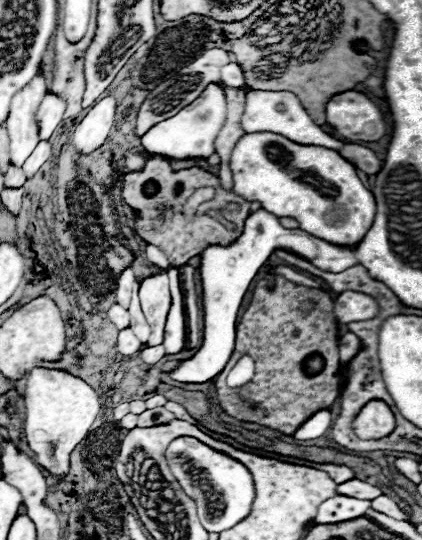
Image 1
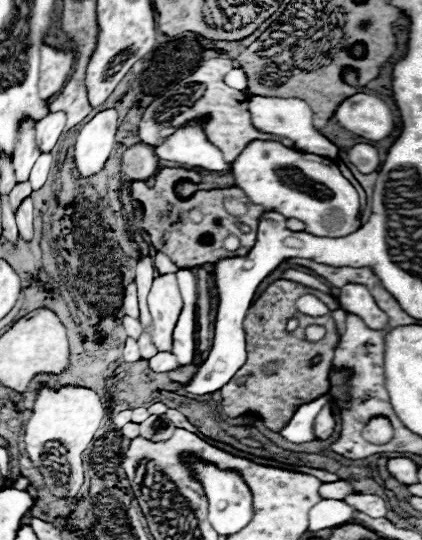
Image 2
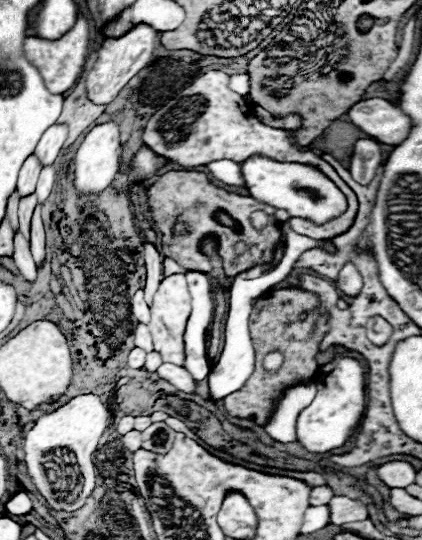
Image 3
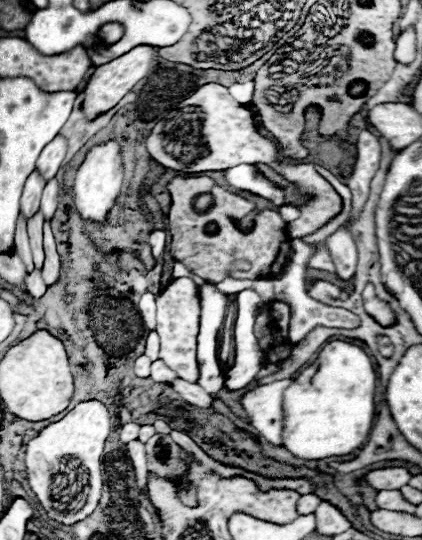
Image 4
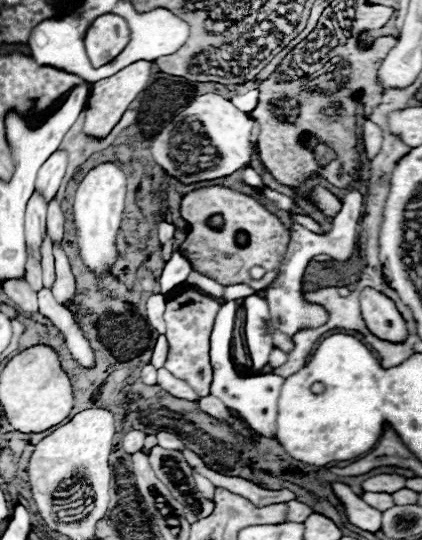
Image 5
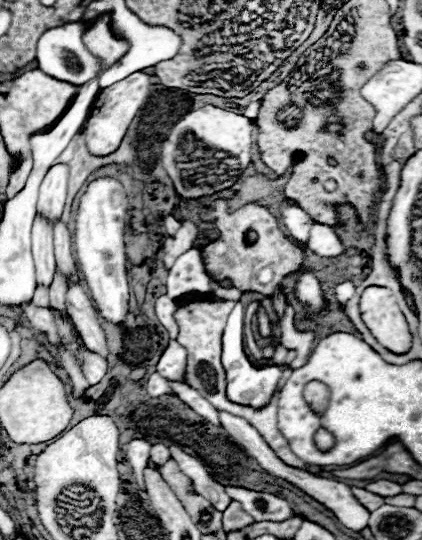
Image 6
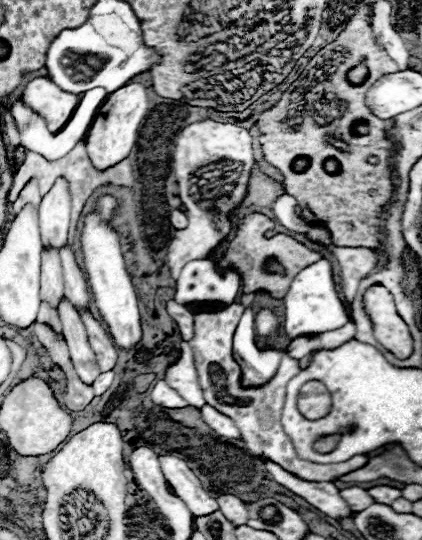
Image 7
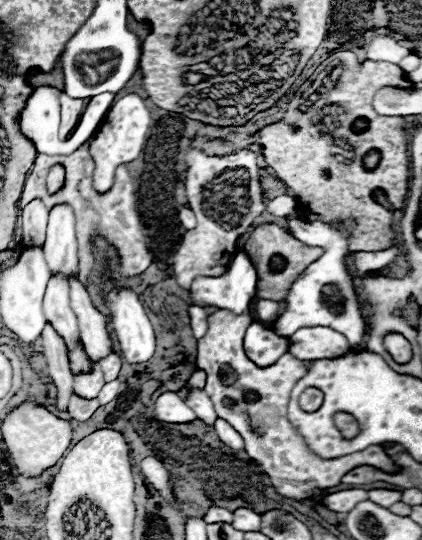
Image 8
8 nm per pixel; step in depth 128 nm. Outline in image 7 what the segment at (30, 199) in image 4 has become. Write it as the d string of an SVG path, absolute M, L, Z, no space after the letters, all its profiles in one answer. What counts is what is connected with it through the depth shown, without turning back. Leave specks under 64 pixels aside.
M44 248L42 250L42 266L40 266L40 296L42 300L50 302L54 308L58 306L60 298L64 296L64 280L62 280L62 266L58 250Z

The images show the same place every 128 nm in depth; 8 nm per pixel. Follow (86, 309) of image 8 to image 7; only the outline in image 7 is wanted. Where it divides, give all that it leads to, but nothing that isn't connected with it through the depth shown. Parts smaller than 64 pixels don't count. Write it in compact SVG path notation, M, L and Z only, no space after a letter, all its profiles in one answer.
M66 244L64 248L60 248L60 260L62 260L62 274L64 274L64 294L66 298L76 306L90 306L90 292L88 292L88 284L84 278L84 272L80 270L80 266L76 264L76 256L74 250Z

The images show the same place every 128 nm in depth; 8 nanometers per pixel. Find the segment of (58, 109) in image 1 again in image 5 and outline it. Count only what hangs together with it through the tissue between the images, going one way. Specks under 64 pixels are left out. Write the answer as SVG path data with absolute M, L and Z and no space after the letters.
M56 150L38 170L38 178L36 178L36 188L40 190L40 194L50 200L54 198L54 194L58 192L62 178L66 174L66 164L68 164L68 154L66 150Z

